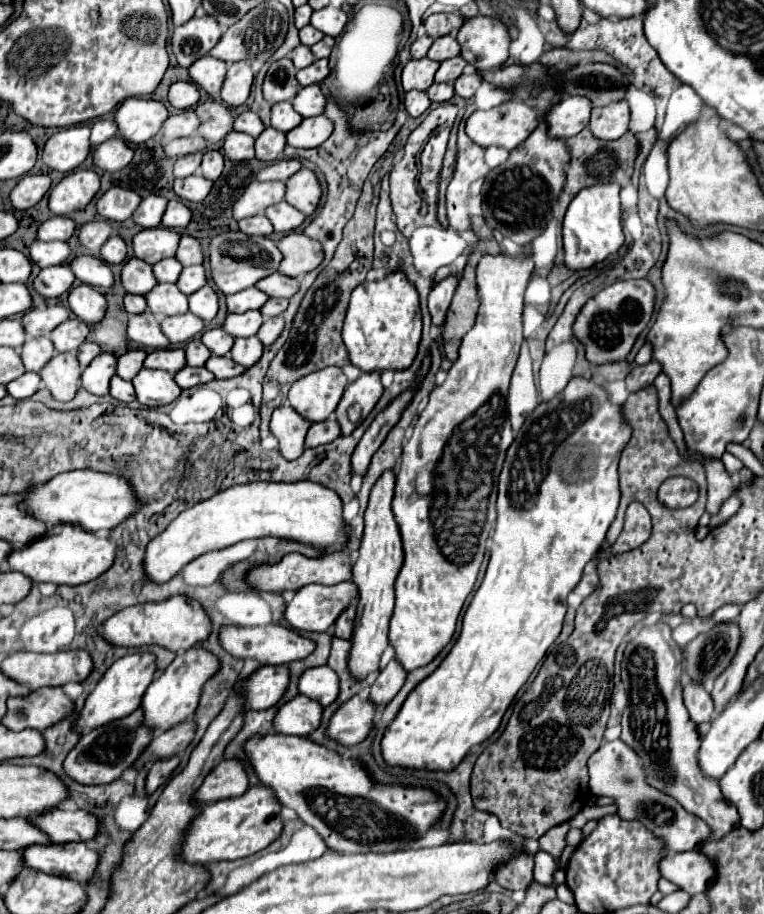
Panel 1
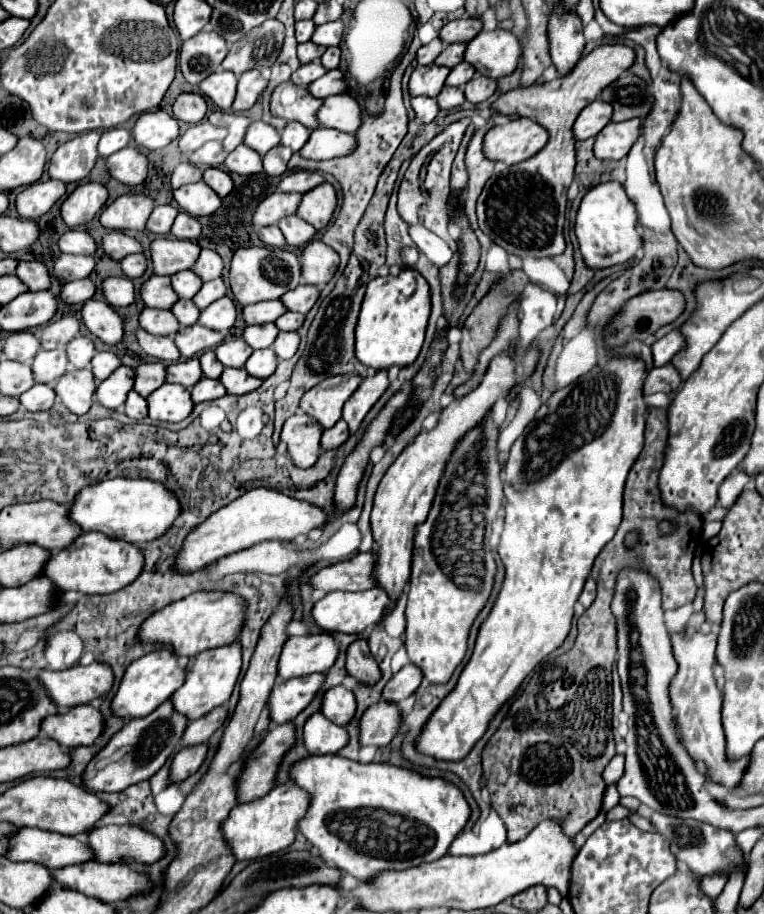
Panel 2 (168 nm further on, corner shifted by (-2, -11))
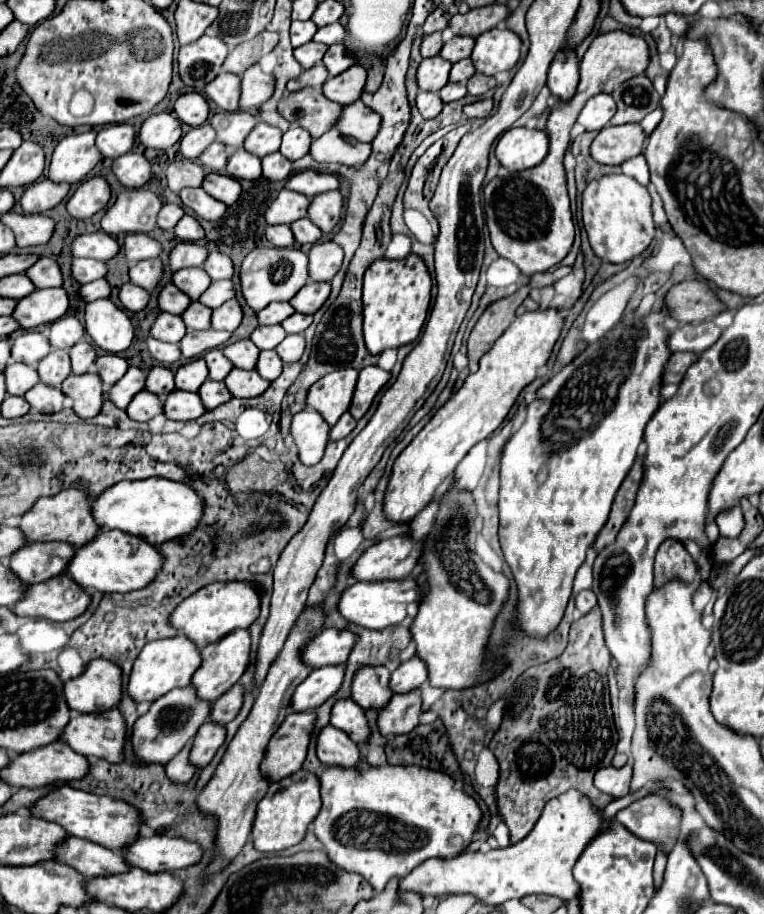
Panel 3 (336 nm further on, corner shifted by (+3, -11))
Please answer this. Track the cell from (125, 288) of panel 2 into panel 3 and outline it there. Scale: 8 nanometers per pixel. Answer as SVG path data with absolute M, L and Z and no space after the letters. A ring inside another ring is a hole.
M128 282L128 284L120 286L118 298L120 298L120 302L122 302L122 306L124 306L126 310L138 312L138 310L142 310L142 308L148 304L148 298L150 298L150 296L148 296L148 292L146 292L144 288Z

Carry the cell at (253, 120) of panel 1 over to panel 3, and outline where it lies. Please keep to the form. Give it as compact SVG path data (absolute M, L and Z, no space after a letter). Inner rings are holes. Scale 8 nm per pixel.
M258 122L248 134L248 138L244 140L244 148L256 154L258 158L264 158L266 154L272 154L280 148L280 138L282 138L282 132L278 128L266 122Z

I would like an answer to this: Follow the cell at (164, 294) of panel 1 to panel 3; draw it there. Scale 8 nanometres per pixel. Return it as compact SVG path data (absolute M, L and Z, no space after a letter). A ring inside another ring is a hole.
M192 302L182 314L180 318L184 320L188 330L208 330L210 328L210 314L212 310L202 306L200 302Z

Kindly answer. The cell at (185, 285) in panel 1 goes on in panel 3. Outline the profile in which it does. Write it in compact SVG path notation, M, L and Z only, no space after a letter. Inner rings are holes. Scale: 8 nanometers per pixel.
M218 280L218 282L212 282L210 288L200 296L200 304L208 306L208 308L218 308L222 306L226 300L234 298L234 284L232 280Z

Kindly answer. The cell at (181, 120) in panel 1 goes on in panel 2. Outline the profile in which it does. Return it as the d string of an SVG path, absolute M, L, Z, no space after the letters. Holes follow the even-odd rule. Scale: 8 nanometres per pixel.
M205 118L205 120L201 120L199 124L193 124L193 126L179 138L179 148L181 148L181 152L191 154L191 152L195 152L199 146L203 146L205 142L209 142L209 140L223 140L225 136L227 136L227 130L209 124L207 118Z

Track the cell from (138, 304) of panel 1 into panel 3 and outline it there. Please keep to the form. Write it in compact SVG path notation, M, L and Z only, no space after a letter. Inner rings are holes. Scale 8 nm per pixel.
M160 312L150 328L150 336L162 342L180 342L180 338L186 334L186 326L180 316Z

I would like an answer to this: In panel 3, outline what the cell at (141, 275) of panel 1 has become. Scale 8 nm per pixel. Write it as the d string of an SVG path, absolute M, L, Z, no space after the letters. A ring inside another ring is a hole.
M172 282L164 284L162 290L158 292L158 308L170 314L182 314L182 310L186 310L190 302L192 300L186 294L182 294Z

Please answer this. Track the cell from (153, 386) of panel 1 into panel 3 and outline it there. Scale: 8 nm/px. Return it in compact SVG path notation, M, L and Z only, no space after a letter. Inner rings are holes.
M172 390L164 398L164 416L170 420L196 420L202 416L206 408L202 406L198 394L184 392L184 390Z

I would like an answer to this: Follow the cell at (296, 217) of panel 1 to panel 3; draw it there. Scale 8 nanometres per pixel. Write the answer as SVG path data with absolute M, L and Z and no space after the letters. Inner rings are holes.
M308 218L294 220L290 224L290 230L294 234L296 244L314 244L314 242L318 242L322 238L322 232L318 230L318 226L314 226Z

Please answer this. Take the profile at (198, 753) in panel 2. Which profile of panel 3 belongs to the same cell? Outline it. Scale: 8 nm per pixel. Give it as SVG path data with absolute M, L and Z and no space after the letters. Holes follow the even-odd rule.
M204 722L194 736L192 748L190 748L190 764L196 766L198 770L204 768L216 754L216 750L222 746L226 738L224 726L218 726L214 722Z

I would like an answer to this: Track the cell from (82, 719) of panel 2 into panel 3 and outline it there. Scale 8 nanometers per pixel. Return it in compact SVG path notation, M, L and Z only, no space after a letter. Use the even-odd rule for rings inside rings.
M112 708L106 712L72 716L58 740L66 742L86 758L106 758L110 762L120 762L124 730L126 724L120 710Z

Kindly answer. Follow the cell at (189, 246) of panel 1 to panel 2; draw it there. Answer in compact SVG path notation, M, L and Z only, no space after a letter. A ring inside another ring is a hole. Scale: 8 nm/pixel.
M201 250L201 256L193 268L193 272L203 280L203 282L209 282L209 280L215 280L219 276L223 276L223 260L217 252L213 250Z

